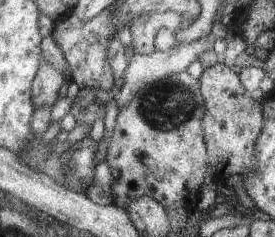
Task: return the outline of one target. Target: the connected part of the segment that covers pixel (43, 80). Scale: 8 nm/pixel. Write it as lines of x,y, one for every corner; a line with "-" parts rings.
41,62
40,72
33,82
33,102
36,108
52,108
60,100
59,88
63,83
64,76
53,64

